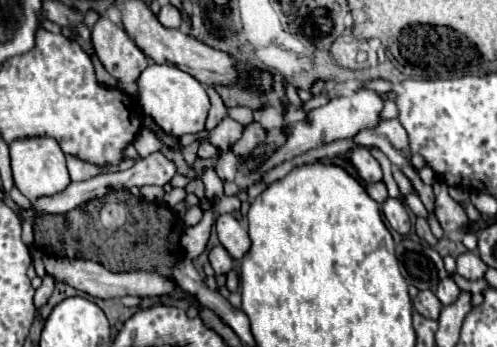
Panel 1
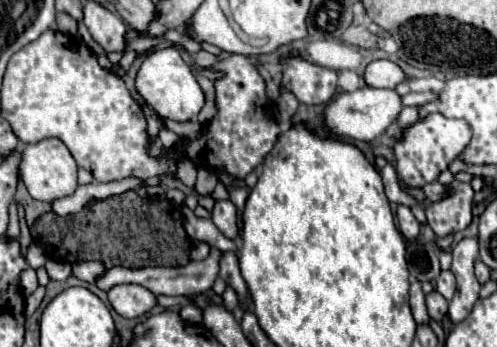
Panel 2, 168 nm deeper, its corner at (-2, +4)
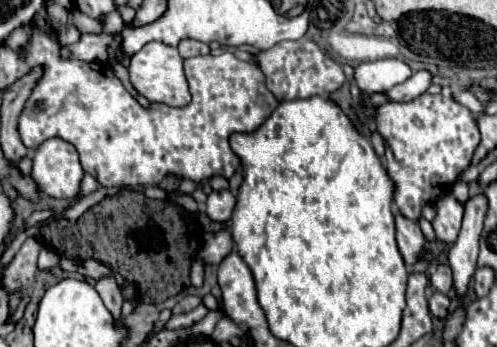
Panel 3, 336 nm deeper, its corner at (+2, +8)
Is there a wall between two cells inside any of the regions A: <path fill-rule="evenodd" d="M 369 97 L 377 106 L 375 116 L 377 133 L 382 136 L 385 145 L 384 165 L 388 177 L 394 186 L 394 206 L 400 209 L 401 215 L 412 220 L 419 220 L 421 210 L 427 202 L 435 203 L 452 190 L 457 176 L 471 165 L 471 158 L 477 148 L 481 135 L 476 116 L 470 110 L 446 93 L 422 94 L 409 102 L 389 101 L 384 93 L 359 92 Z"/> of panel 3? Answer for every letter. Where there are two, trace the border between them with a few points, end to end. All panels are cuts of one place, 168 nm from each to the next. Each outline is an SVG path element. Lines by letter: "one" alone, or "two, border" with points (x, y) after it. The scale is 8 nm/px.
A: one

